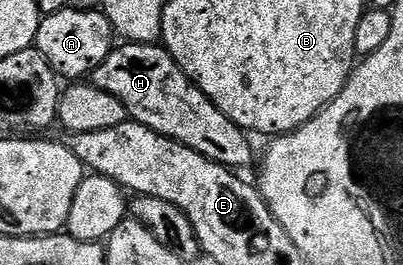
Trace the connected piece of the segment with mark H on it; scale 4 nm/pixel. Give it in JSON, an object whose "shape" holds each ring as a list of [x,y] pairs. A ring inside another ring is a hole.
{"shape":[[[131,41],[121,45],[110,50],[103,64],[93,69],[92,85],[120,100],[132,121],[199,152],[207,160],[230,168],[252,164],[250,135],[215,108],[213,101],[175,64],[164,45]]]}

